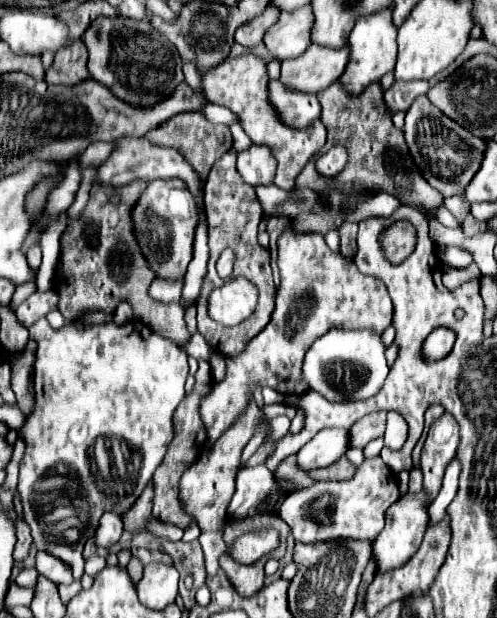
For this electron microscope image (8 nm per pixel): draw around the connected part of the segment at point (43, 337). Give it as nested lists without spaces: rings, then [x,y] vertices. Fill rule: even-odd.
[[[40,319],[38,323],[34,323],[30,327],[30,337],[36,339],[38,343],[38,351],[36,351],[36,363],[34,363],[34,391],[36,391],[36,407],[32,409],[32,413],[26,417],[24,425],[18,429],[18,437],[22,437],[22,441],[26,443],[26,451],[24,451],[24,457],[20,461],[20,477],[18,477],[18,491],[22,495],[22,505],[24,505],[24,521],[30,525],[30,531],[32,531],[32,539],[34,539],[34,545],[38,551],[46,551],[54,557],[58,557],[60,561],[66,561],[66,565],[70,563],[70,571],[72,571],[72,577],[74,581],[80,581],[82,573],[84,573],[84,557],[82,557],[82,549],[84,549],[84,543],[88,539],[94,537],[96,529],[98,529],[98,521],[102,517],[102,513],[106,511],[114,511],[114,513],[126,513],[134,501],[142,495],[144,487],[148,485],[148,481],[152,479],[152,473],[154,469],[160,465],[164,453],[166,453],[166,447],[168,443],[172,441],[172,415],[178,407],[178,403],[184,399],[186,391],[184,391],[184,383],[186,383],[186,377],[188,377],[188,361],[186,361],[186,353],[176,347],[172,341],[166,341],[164,337],[160,337],[158,333],[154,333],[146,323],[142,321],[128,321],[124,325],[116,325],[116,323],[108,323],[108,325],[92,325],[92,327],[80,327],[76,323],[68,323],[66,327],[62,327],[62,331],[56,331],[48,325],[46,319]],[[102,433],[110,433],[114,437],[118,437],[118,443],[124,443],[126,447],[126,455],[124,455],[124,461],[118,463],[114,453],[112,453],[112,473],[108,477],[104,477],[104,489],[100,487],[98,479],[96,479],[96,473],[90,469],[90,457],[88,457],[88,451],[90,447],[94,445],[96,437],[102,437]],[[70,503],[72,503],[72,511],[74,511],[74,521],[70,523]],[[70,527],[78,531],[78,539],[70,543]]]

